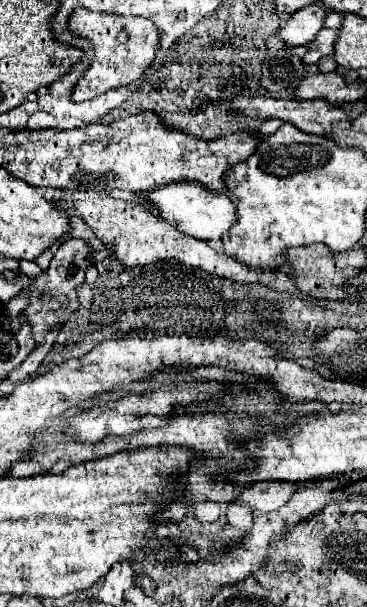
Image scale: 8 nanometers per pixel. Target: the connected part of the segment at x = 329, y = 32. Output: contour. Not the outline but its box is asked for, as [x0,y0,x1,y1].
[303,29,337,63]

